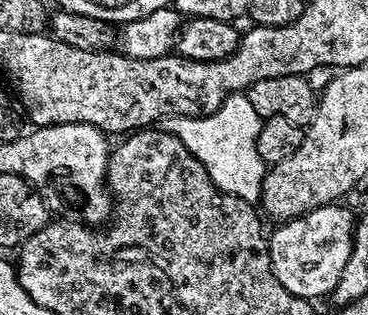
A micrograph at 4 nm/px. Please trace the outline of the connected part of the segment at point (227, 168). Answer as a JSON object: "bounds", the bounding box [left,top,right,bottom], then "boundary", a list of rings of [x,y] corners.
{"bounds":[161,92,268,203],"boundary":[[[246,92],[228,93],[227,98],[208,117],[164,117],[161,128],[172,133],[191,154],[205,167],[209,179],[223,193],[237,195],[241,199],[255,203],[263,190],[263,176],[268,166],[257,155],[257,135],[261,131],[264,118],[253,111]]]}

